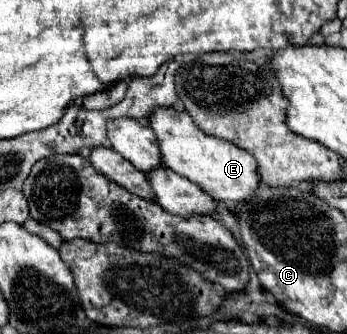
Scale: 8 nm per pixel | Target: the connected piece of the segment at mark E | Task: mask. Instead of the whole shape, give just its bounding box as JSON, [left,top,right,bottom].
[149,109,261,201]

